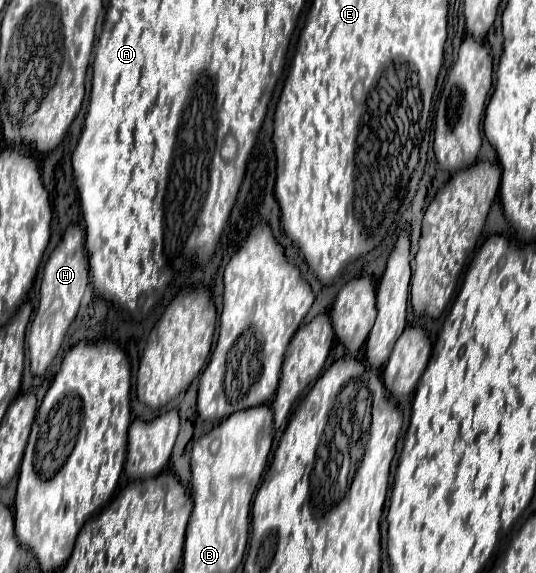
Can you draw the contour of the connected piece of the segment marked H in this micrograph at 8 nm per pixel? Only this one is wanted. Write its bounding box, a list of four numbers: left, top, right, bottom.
[29,224,89,376]

